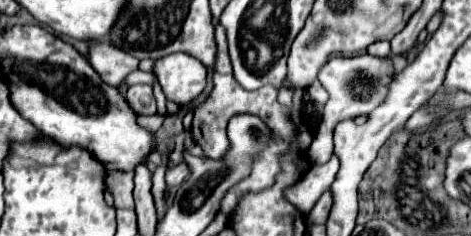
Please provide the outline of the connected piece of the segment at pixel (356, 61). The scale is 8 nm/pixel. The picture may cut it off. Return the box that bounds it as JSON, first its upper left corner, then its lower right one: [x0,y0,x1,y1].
[308,53,394,165]

